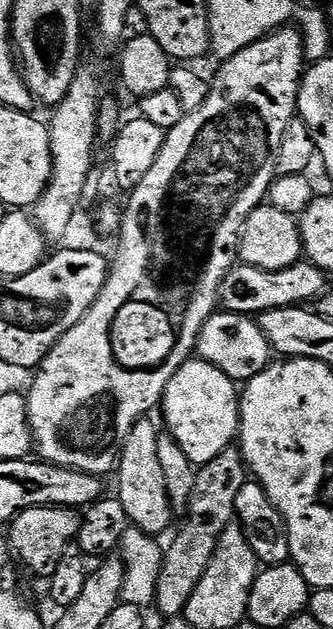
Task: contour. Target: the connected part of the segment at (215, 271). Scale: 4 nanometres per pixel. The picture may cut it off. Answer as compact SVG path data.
M282 28L273 31L272 34L261 38L255 44L235 52L235 56L224 59L217 70L217 75L212 75L211 89L207 100L203 100L203 108L195 108L195 112L186 114L175 128L171 128L165 136L165 143L155 160L151 164L151 172L143 176L143 180L128 195L129 207L126 205L123 210L119 239L121 243L117 246L117 259L112 259L109 278L105 286L99 292L95 304L51 348L51 352L36 367L37 379L33 387L27 390L27 401L29 403L29 426L33 429L33 440L35 450L44 461L52 466L62 466L68 470L78 470L98 476L112 475L118 460L121 458L121 449L131 432L131 428L139 419L152 415L160 407L161 397L165 395L167 384L175 372L184 362L194 357L197 349L197 337L203 328L203 324L218 309L217 297L223 294L223 287L226 285L226 278L229 277L229 270L232 269L239 258L239 247L241 245L241 229L251 216L251 212L257 206L266 201L269 187L275 181L277 174L277 153L279 144L283 140L283 132L287 132L287 124L292 122L297 114L297 93L301 87L301 76L303 65L306 61L305 42L301 38L301 31L297 28Z

